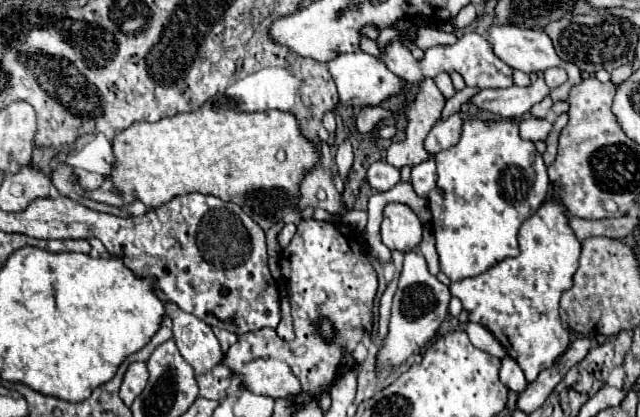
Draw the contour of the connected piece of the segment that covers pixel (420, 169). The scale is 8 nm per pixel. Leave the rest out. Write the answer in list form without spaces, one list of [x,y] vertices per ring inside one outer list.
[[[433,157],[411,169],[411,185],[419,197],[425,197],[435,187],[435,183],[437,183],[437,173],[435,173]]]

